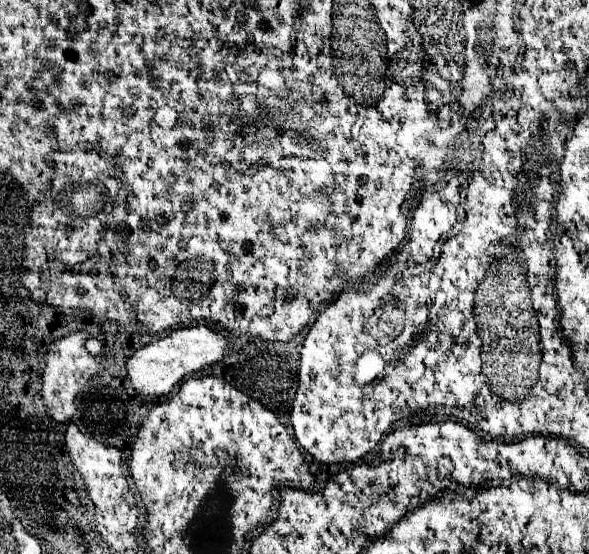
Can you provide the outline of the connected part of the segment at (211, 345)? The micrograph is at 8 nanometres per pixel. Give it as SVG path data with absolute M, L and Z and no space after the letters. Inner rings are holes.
M191 325L185 329L171 331L167 337L135 351L135 355L127 361L127 377L139 393L163 397L169 395L173 391L173 385L177 385L185 375L191 375L221 361L229 351L231 343L219 329L209 325Z

